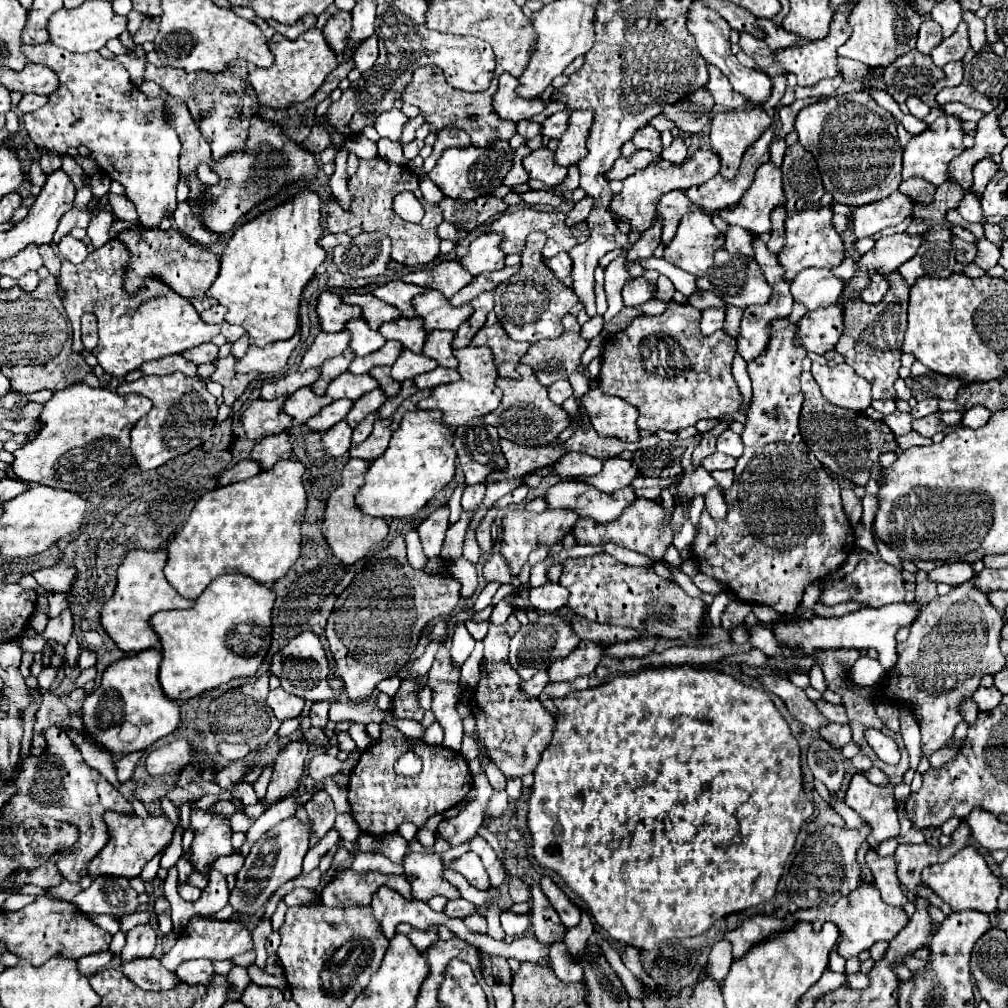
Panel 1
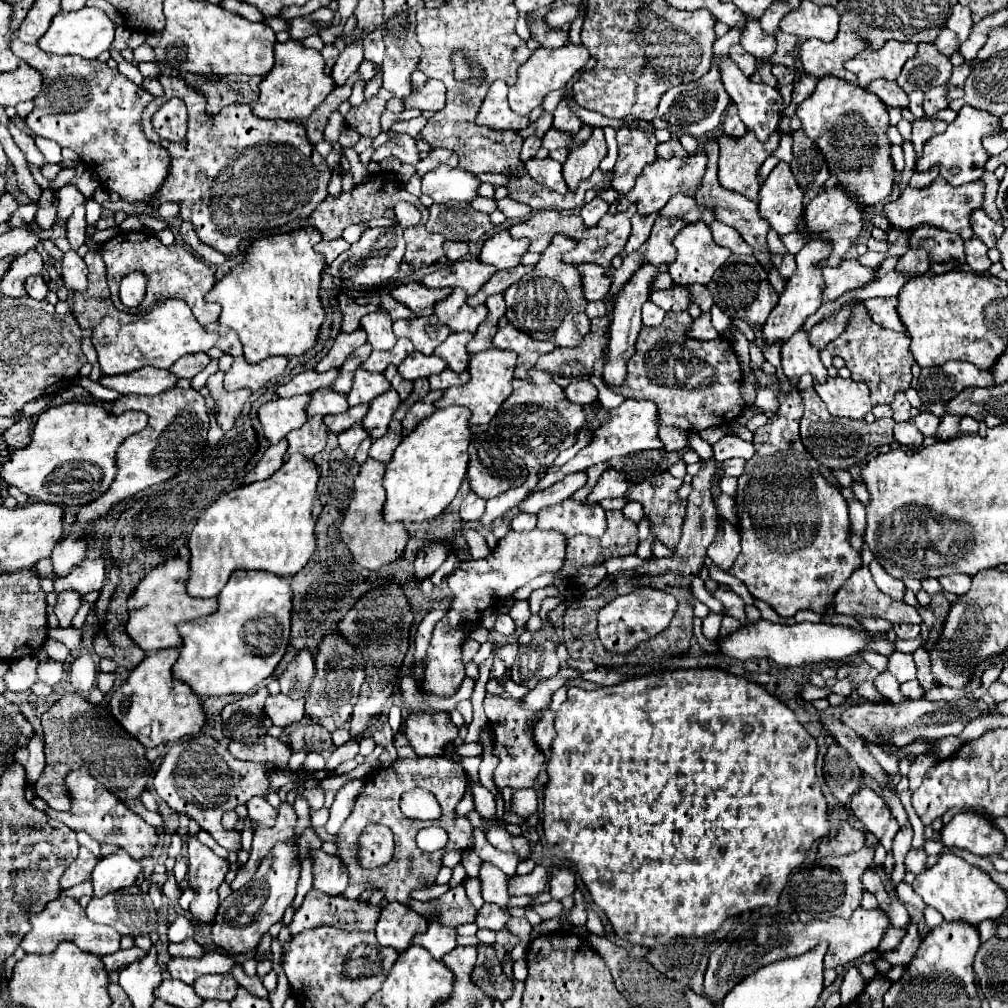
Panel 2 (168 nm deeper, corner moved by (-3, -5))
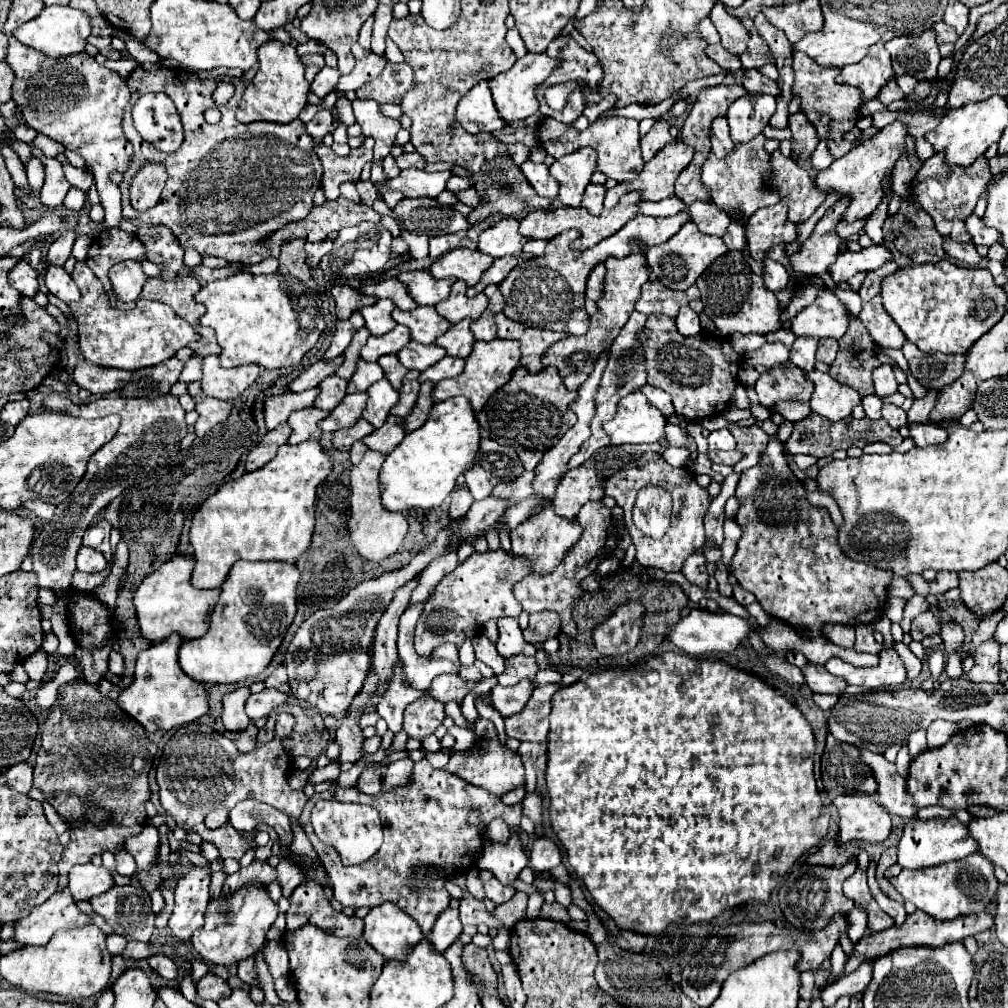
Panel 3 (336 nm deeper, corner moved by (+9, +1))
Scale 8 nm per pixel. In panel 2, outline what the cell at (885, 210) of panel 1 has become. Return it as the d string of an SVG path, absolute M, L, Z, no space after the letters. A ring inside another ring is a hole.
M936 177L928 189L906 187L906 191L902 191L896 201L890 201L884 207L884 215L892 227L914 229L914 225L922 225L922 223L924 225L938 225L942 231L958 233L964 239L970 239L970 235L972 235L970 221L968 221L970 211L978 209L982 205L982 197L984 197L984 185L980 181L970 183L970 185L962 185L962 187L952 187L946 181L942 181L942 177Z

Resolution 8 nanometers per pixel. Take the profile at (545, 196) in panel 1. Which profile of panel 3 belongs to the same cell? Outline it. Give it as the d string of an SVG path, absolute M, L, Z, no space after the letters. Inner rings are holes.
M476 189L458 191L458 193L454 193L454 195L456 195L456 199L458 199L458 201L462 201L462 203L466 203L466 205L470 205L470 207L478 207L478 203L480 203Z

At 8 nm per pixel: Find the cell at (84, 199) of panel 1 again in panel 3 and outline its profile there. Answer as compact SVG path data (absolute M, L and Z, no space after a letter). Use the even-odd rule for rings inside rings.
M64 231L48 249L46 255L46 265L64 265L64 261L70 257L74 245L74 233L72 231Z

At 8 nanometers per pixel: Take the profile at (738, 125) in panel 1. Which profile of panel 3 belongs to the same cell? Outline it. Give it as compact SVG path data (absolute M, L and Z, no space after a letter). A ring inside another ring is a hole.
M758 135L748 143L736 145L734 151L726 159L716 159L714 155L708 157L702 169L702 183L712 193L712 203L730 215L732 221L748 221L750 215L760 207L770 207L780 201L778 191L770 189L766 177L772 175L770 171L770 155L764 151L766 137Z

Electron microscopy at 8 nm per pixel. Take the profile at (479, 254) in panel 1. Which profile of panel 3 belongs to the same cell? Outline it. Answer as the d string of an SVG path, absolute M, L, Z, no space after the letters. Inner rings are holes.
M506 217L494 227L482 231L478 239L478 249L494 259L504 255L520 255L528 239L518 233L518 223L520 221L514 217Z

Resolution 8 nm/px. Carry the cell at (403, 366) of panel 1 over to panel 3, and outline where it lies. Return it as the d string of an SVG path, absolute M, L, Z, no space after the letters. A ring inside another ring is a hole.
M410 341L402 351L398 351L398 359L406 369L426 371L434 363L438 363L446 355L444 347L438 345L422 345L418 341Z

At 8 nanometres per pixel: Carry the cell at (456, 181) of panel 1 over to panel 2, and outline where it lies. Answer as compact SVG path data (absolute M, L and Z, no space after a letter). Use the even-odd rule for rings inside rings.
M442 163L422 177L422 193L430 195L434 203L472 201L478 197L480 183L482 181L478 175L460 167L450 169L446 163Z

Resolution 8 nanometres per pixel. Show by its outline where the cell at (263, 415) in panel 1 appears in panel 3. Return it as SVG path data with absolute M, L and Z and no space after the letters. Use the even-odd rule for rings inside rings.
M318 387L304 391L304 393L284 393L284 395L276 395L276 397L268 397L264 403L266 427L274 429L280 423L286 423L292 411L312 407L316 397L318 397Z

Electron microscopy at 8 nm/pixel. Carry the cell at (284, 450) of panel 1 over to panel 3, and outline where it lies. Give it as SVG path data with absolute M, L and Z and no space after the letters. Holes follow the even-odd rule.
M316 407L294 411L288 419L288 425L292 427L292 435L290 435L288 443L302 443L308 439L318 439L322 435L318 421L326 419L326 415L330 415L330 413L316 409Z

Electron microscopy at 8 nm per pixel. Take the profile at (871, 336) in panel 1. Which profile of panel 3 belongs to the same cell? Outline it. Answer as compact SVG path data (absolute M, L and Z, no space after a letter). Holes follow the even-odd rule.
M850 319L846 335L838 341L840 351L834 363L830 365L830 375L860 393L860 397L874 393L872 371L880 365L876 359L876 343L870 333L864 329L860 319Z

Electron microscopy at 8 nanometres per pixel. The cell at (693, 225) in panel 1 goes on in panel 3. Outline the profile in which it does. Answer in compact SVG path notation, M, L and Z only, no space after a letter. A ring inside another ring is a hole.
M688 221L682 225L682 229L666 243L650 247L646 253L646 259L654 271L654 275L658 277L658 281L674 291L686 291L688 287L692 287L698 279L698 275L702 275L702 271L720 255L724 255L728 251L728 247L724 245L722 237L712 237L706 235L702 231L698 231L698 227Z

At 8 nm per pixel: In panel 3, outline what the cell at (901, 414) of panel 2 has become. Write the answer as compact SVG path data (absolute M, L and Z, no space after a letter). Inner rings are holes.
M886 363L874 369L872 381L874 381L874 389L876 389L878 397L888 397L888 395L898 391L898 381L894 379L894 373L892 373L890 365L886 365Z

